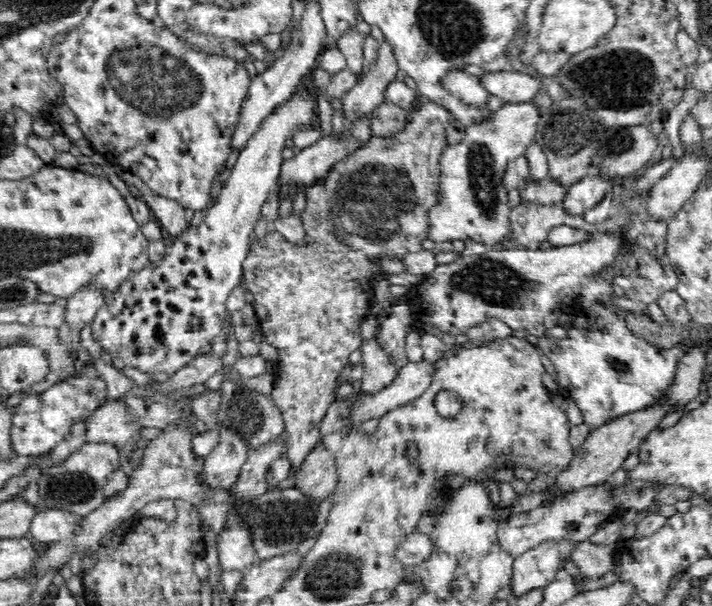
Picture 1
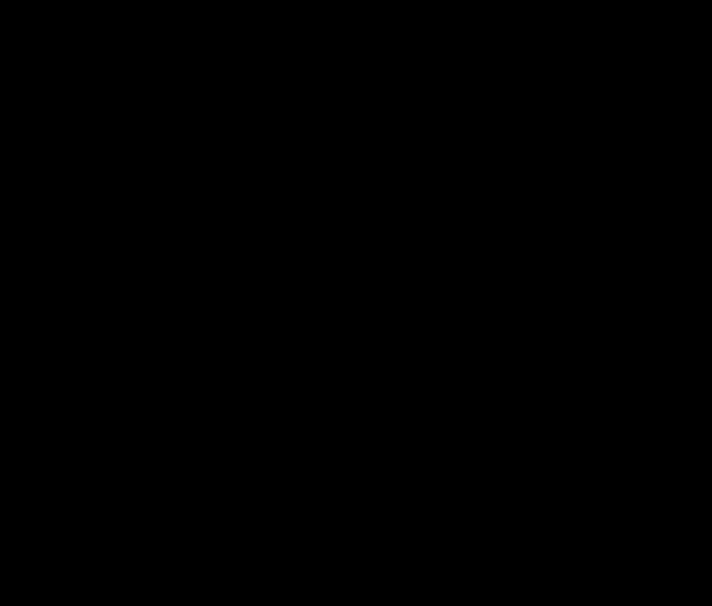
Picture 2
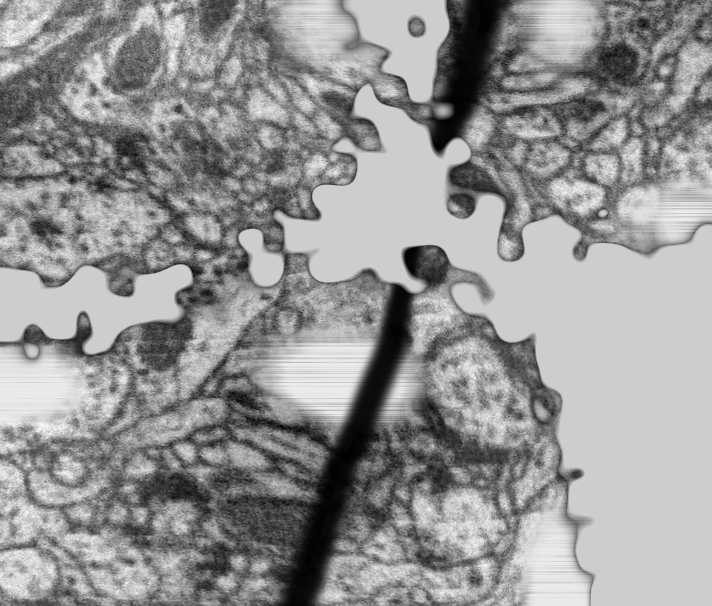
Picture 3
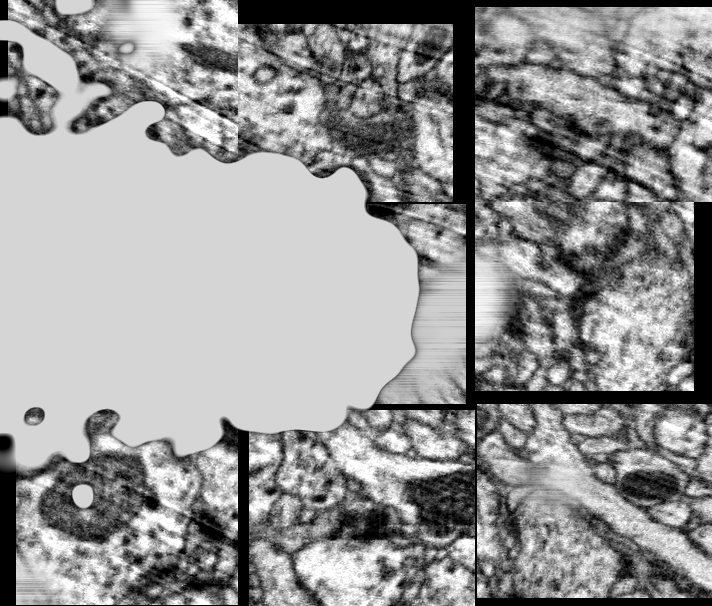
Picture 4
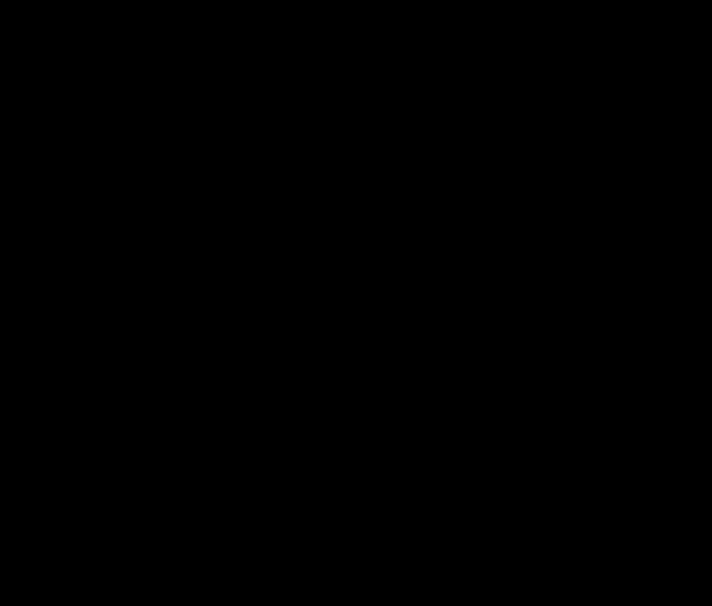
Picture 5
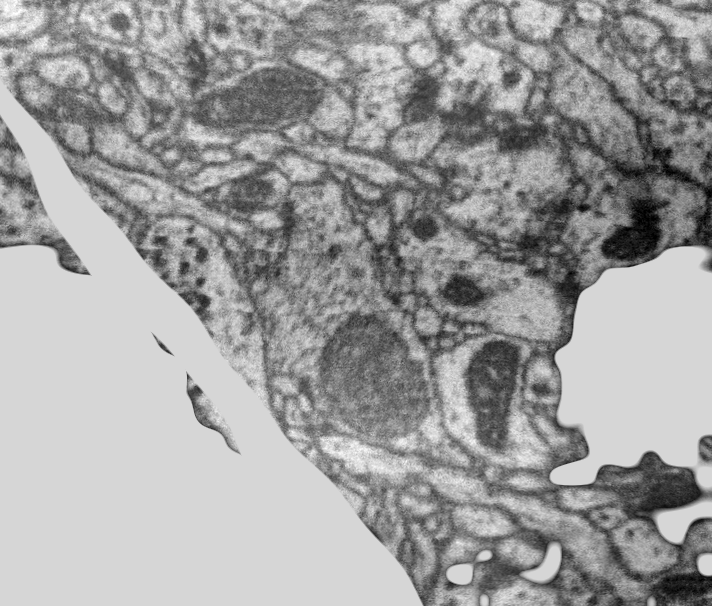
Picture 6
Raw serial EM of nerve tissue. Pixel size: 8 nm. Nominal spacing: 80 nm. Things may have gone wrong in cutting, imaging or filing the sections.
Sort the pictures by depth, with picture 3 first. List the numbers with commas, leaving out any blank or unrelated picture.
3, 6, 1, 4

